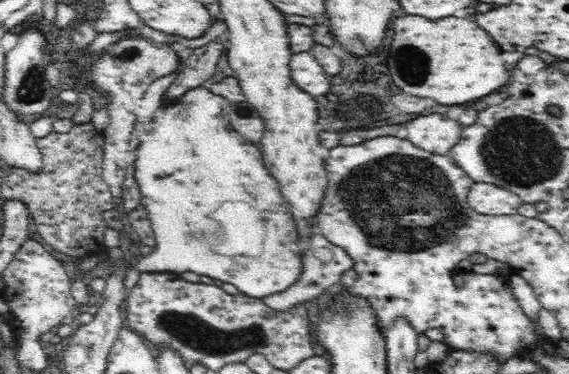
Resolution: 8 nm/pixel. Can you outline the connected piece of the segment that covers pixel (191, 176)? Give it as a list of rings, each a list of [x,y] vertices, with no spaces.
[[[192,85],[184,92],[176,95],[172,100],[162,100],[160,106],[154,110],[152,120],[146,122],[142,134],[138,136],[136,148],[134,148],[134,164],[132,165],[132,178],[138,186],[140,202],[144,206],[144,212],[148,216],[148,222],[154,232],[154,244],[148,254],[136,256],[132,264],[140,272],[171,272],[184,271],[196,272],[196,274],[210,276],[210,278],[229,282],[238,288],[240,293],[248,296],[260,297],[264,293],[271,293],[283,289],[296,276],[299,271],[299,257],[304,252],[304,246],[296,244],[296,236],[292,236],[292,220],[288,220],[288,207],[277,187],[278,183],[270,178],[264,161],[261,159],[257,145],[244,139],[236,133],[227,118],[227,109],[230,102],[223,96],[213,93],[203,85]]]

